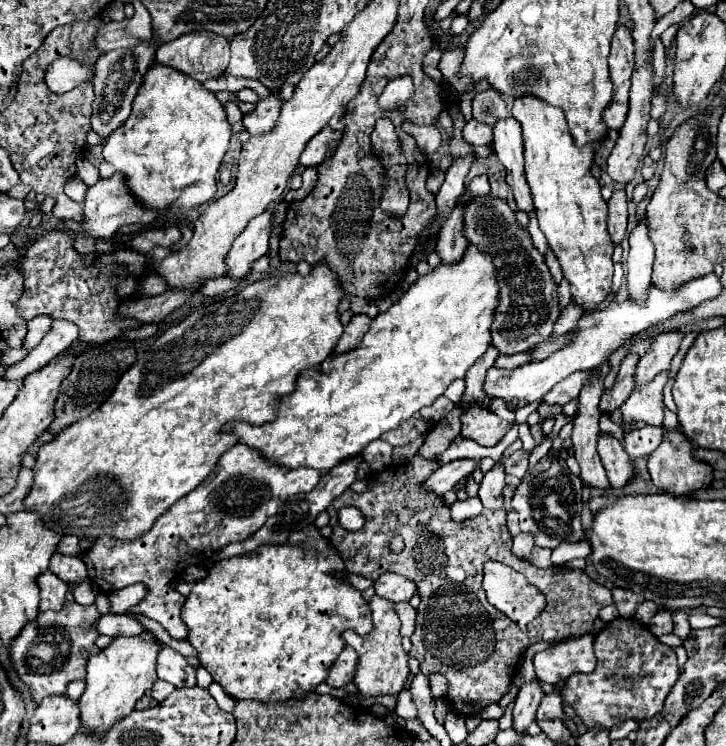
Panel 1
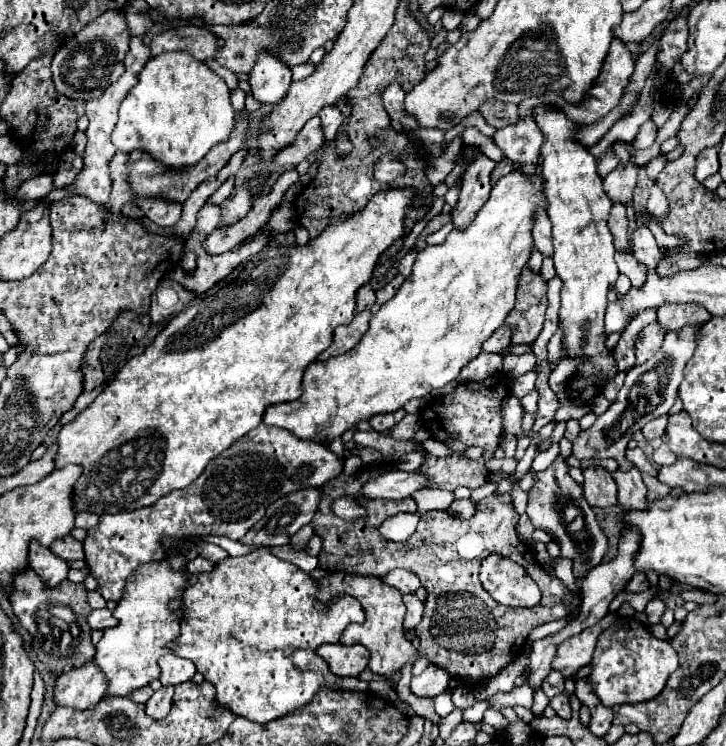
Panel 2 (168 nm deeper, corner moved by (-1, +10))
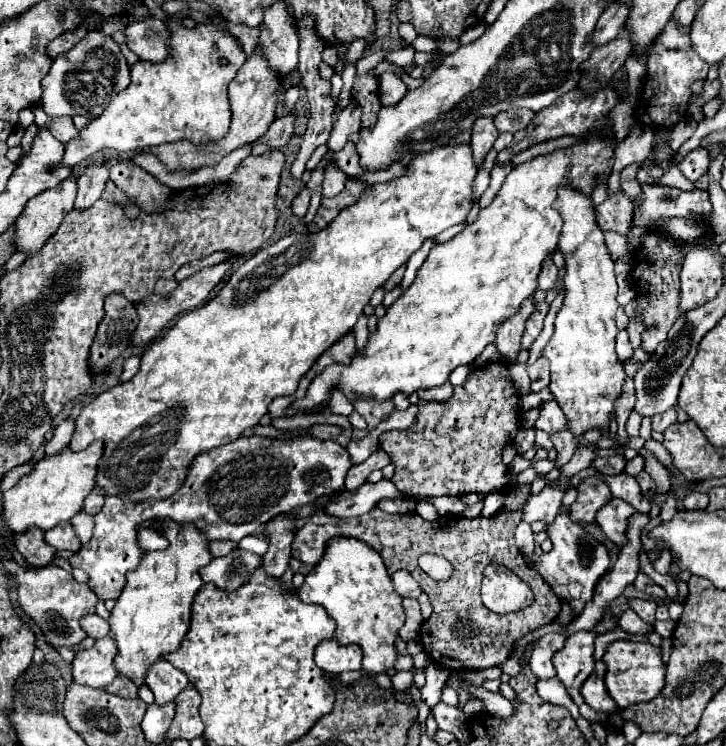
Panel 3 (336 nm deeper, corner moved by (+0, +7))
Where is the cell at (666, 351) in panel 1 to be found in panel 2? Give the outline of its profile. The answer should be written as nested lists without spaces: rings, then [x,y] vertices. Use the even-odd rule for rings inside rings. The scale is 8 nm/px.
[[[670,304],[670,306],[662,306],[658,312],[658,324],[662,326],[662,330],[668,332],[680,332],[684,326],[692,324],[704,324],[710,320],[710,314],[706,310],[702,310],[700,306],[678,306],[678,304]]]

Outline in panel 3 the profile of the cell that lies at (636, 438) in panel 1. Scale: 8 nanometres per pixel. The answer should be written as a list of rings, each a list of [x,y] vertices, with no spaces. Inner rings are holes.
[[[669,409],[665,413],[659,413],[653,417],[653,429],[655,431],[665,431],[669,425],[673,425],[677,421],[677,411]]]

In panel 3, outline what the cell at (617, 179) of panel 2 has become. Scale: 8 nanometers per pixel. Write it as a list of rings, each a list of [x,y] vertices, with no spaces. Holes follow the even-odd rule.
[[[613,195],[597,207],[597,225],[601,231],[627,235],[633,219],[633,203],[627,195]]]

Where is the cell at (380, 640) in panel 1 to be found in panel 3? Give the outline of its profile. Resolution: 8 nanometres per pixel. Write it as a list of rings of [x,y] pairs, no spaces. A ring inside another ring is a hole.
[[[333,537],[327,541],[325,553],[321,561],[309,571],[303,585],[297,591],[299,599],[303,603],[317,603],[327,609],[327,613],[335,619],[337,629],[335,637],[343,641],[343,645],[357,643],[363,649],[363,671],[365,673],[385,673],[393,667],[397,659],[395,651],[395,639],[399,627],[405,623],[405,613],[401,609],[401,597],[391,587],[391,577],[383,565],[383,559],[379,553],[375,553],[371,547],[367,547],[363,541],[355,537]]]

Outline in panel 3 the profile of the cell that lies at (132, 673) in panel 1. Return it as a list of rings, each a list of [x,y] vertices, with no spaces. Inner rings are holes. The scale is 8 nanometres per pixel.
[[[155,519],[155,525],[151,529],[161,533],[169,541],[169,547],[163,551],[145,551],[139,565],[127,573],[127,585],[109,617],[111,633],[115,635],[117,649],[119,649],[115,657],[115,665],[121,675],[129,677],[135,683],[145,683],[145,673],[149,665],[159,661],[161,655],[173,653],[181,643],[181,639],[185,637],[185,633],[189,631],[191,603],[195,593],[203,585],[199,577],[199,569],[213,559],[209,551],[209,539],[195,525],[177,525],[173,519]]]

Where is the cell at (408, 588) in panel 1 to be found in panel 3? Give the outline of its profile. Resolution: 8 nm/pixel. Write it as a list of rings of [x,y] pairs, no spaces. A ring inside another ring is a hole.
[[[395,571],[391,575],[393,581],[393,589],[401,595],[401,597],[419,597],[421,595],[421,587],[417,585],[417,581],[411,577],[409,571]]]

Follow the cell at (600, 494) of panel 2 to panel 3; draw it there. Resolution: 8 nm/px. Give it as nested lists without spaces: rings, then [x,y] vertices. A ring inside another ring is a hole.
[[[613,499],[609,505],[605,505],[605,509],[601,509],[601,513],[597,513],[599,527],[617,547],[623,547],[627,541],[627,521],[633,513],[635,509],[621,499]]]

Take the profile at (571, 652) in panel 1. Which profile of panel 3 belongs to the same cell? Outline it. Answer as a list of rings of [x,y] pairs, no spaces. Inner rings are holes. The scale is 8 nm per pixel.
[[[577,631],[567,637],[565,649],[553,655],[557,677],[561,679],[561,683],[565,685],[567,693],[571,695],[571,699],[577,706],[584,703],[581,697],[581,685],[593,673],[595,667],[595,659],[593,659],[595,637],[597,635],[591,631]]]

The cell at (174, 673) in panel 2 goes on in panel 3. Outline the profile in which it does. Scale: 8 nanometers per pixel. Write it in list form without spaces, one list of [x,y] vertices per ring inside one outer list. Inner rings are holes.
[[[161,659],[149,667],[145,683],[153,691],[155,703],[165,705],[169,701],[175,701],[175,697],[187,687],[189,681],[187,681],[185,673],[175,669],[169,661]]]

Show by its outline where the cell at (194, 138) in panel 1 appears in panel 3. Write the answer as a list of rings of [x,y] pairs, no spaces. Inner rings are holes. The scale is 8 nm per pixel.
[[[183,9],[181,13],[169,17],[165,25],[169,27],[169,47],[179,49],[179,53],[169,55],[161,63],[151,61],[137,61],[131,65],[131,83],[125,91],[121,91],[113,101],[107,105],[105,113],[97,119],[93,119],[85,129],[79,131],[77,137],[65,143],[65,165],[81,165],[83,161],[91,159],[101,149],[113,149],[117,153],[131,153],[141,151],[145,147],[179,141],[179,139],[191,139],[195,145],[217,141],[223,137],[229,129],[231,121],[231,109],[229,109],[229,97],[227,87],[235,79],[239,67],[245,63],[247,55],[239,41],[231,35],[231,31],[225,27],[223,19],[211,19],[209,25],[199,23],[195,29],[187,29],[183,25],[183,19],[189,17],[189,9]],[[221,59],[227,61],[227,65],[221,65]]]

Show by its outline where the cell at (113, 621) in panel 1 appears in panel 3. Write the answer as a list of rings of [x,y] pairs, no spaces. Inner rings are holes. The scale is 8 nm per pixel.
[[[85,615],[81,621],[79,621],[81,629],[87,633],[87,637],[93,637],[93,639],[99,639],[99,637],[105,637],[109,635],[109,623],[105,619],[101,619],[99,615]]]

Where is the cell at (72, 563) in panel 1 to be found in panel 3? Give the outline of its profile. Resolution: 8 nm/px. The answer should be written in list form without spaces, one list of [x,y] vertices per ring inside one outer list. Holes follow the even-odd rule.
[[[63,521],[61,525],[49,529],[49,533],[45,533],[45,541],[57,551],[63,551],[63,549],[79,551],[81,549],[79,537],[75,535],[75,531],[71,527],[71,521]]]

